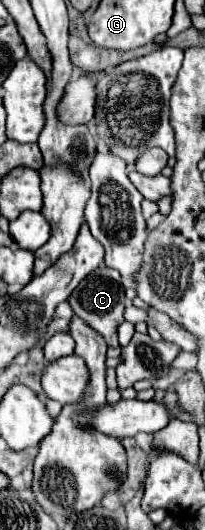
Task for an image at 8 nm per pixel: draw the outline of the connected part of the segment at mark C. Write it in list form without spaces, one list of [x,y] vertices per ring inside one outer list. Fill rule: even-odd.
[[[100,265],[72,291],[68,301],[70,301],[70,307],[72,307],[74,315],[80,317],[84,323],[88,323],[88,327],[98,331],[104,337],[108,347],[118,347],[116,329],[124,321],[122,313],[124,313],[124,303],[126,303],[124,287],[120,285],[120,273],[118,271]]]

